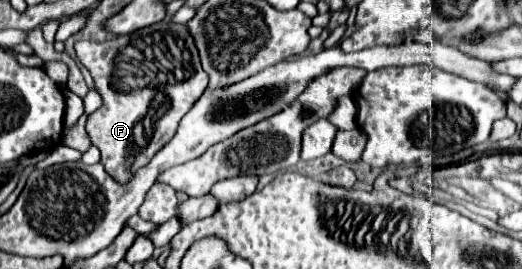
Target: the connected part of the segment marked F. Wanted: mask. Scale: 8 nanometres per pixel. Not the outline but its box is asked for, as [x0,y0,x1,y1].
[76,19,208,183]

